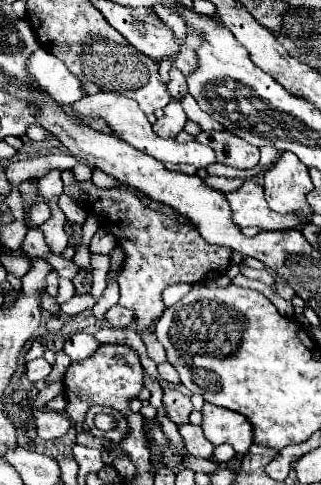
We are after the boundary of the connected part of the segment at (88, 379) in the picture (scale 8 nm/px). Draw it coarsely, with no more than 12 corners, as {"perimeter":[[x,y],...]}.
{"perimeter":[[103,344],[65,372],[67,416],[83,424],[91,406],[127,416],[143,416],[129,408],[143,390],[139,354]]}

